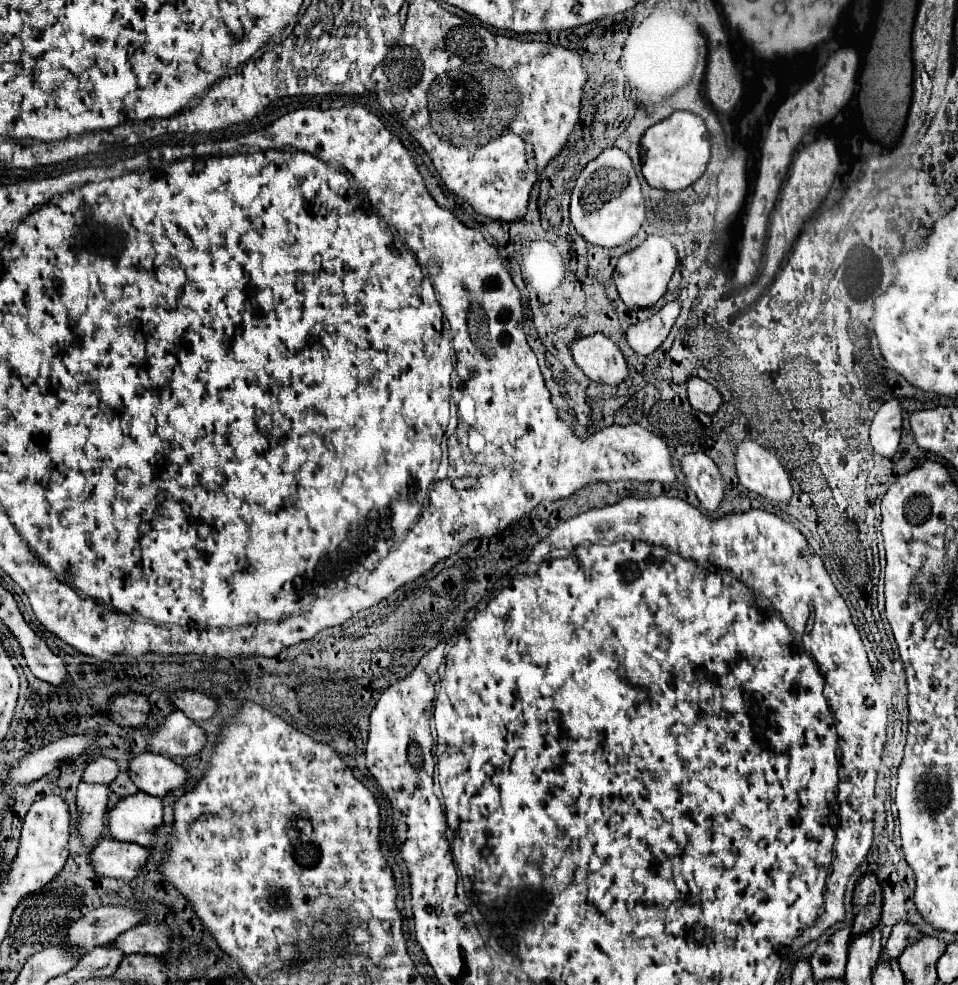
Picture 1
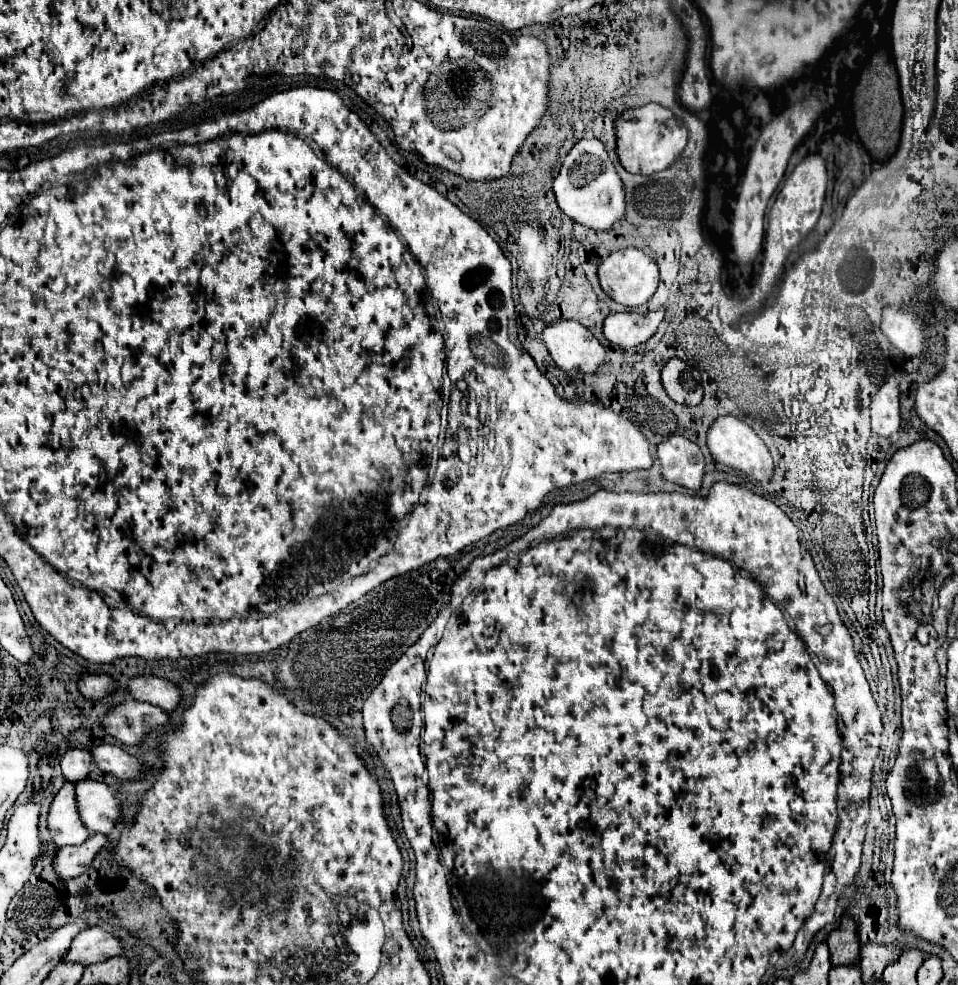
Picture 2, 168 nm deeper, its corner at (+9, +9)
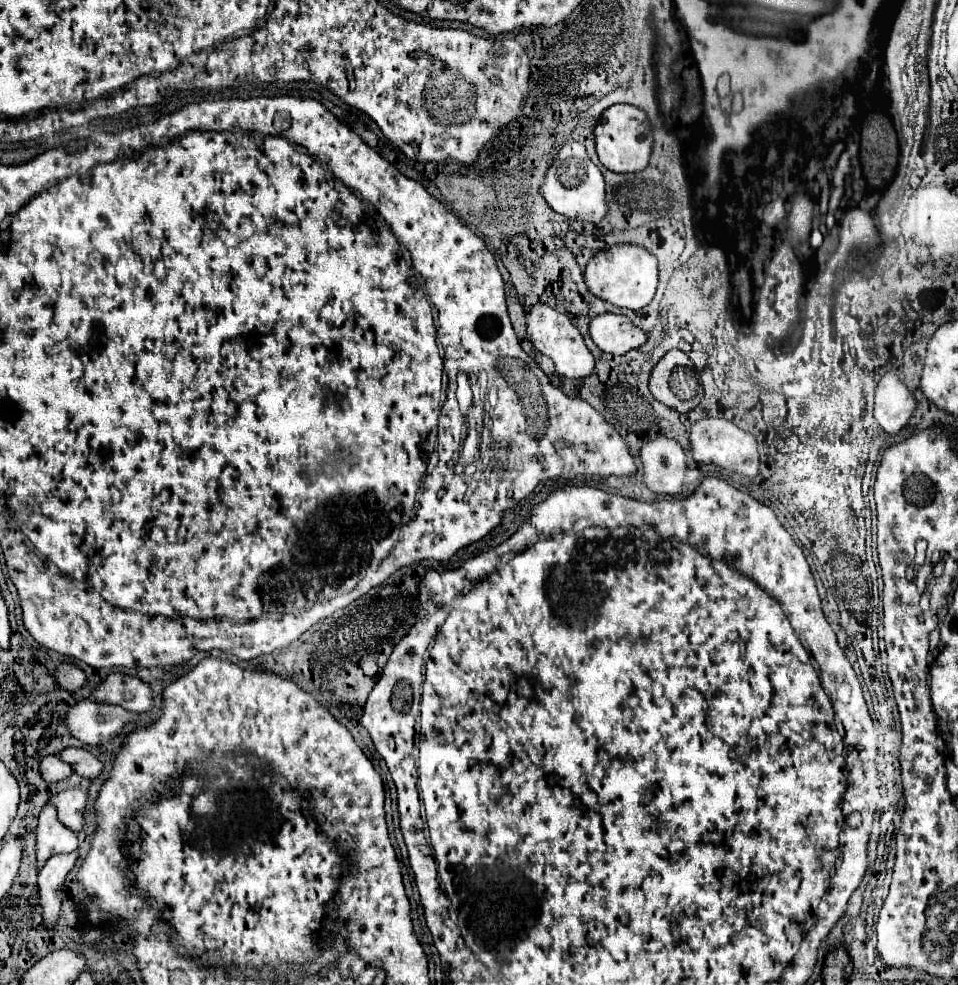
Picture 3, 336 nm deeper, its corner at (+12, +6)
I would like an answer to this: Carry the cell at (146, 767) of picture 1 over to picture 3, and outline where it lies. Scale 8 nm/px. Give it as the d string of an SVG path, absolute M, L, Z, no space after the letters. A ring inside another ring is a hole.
M65 748L59 758L67 764L71 764L71 768L83 776L83 778L97 778L103 770L103 764L99 758L95 758L89 750L85 748Z

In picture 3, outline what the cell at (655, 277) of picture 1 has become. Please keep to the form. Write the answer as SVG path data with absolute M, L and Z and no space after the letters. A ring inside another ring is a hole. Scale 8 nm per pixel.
M637 244L611 246L611 248L605 248L605 250L599 250L587 262L585 272L583 272L583 280L585 280L587 290L593 296L597 296L605 302L611 302L615 306L621 306L621 308L641 310L655 296L657 258L651 252L647 252L643 246L637 246Z

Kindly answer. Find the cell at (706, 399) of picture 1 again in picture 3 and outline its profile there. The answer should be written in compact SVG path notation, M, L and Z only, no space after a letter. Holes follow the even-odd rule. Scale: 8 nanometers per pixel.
M669 350L653 368L649 390L661 404L677 410L689 412L703 398L703 386L699 374L681 350Z

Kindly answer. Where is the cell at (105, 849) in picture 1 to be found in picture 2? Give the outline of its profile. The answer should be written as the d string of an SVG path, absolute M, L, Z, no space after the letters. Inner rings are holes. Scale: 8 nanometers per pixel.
M94 833L86 839L86 843L78 845L78 847L60 847L56 851L56 859L54 859L54 869L56 869L58 877L70 879L70 877L84 873L90 867L90 863L94 861L94 857L106 845L108 845L108 837Z

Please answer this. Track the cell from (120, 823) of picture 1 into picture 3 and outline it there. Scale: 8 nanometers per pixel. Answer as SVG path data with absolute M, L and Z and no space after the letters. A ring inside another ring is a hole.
M63 790L51 796L49 804L57 808L57 818L65 828L73 832L79 832L83 828L83 812L87 804L85 790Z

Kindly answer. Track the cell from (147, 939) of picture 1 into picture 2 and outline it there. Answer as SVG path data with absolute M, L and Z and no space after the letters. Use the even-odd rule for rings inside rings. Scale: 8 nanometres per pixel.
M90 927L72 941L72 947L68 949L66 959L92 965L92 963L100 963L100 961L106 961L108 957L122 955L122 953L124 953L122 939L110 935L102 927Z

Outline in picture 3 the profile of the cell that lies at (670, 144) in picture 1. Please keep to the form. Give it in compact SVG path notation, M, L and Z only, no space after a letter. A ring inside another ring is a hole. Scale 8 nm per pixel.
M613 104L597 120L595 128L595 150L599 162L611 172L637 172L649 164L649 154L653 148L653 136L649 130L649 120L645 112L631 104Z

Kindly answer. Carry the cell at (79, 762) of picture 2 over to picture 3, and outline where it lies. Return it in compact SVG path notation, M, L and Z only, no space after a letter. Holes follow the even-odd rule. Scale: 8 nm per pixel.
M45 756L41 762L39 762L39 772L41 772L41 778L45 782L59 782L59 780L65 780L73 774L73 768L65 762L61 762L57 756Z

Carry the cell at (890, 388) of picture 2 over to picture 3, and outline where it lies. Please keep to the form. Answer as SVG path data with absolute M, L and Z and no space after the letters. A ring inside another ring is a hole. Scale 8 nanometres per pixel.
M887 372L875 392L875 420L887 434L897 434L915 412L913 392L891 372Z

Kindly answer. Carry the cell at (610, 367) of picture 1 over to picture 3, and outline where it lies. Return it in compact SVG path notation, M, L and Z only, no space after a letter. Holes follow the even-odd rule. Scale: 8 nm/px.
M535 304L527 312L527 336L537 352L549 356L555 362L555 368L565 378L585 378L595 368L595 358L587 350L579 330L569 322L569 316L559 314L547 304Z

